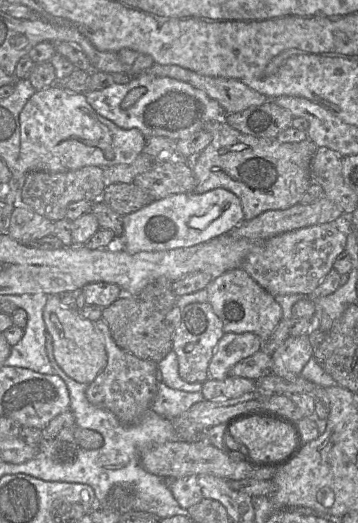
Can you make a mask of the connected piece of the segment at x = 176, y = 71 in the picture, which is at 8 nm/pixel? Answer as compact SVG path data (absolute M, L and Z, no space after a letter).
M155 62L144 73L189 83L216 100L225 113L240 112L251 106L261 105L269 100L265 95L239 80L205 76L178 65L162 65Z

